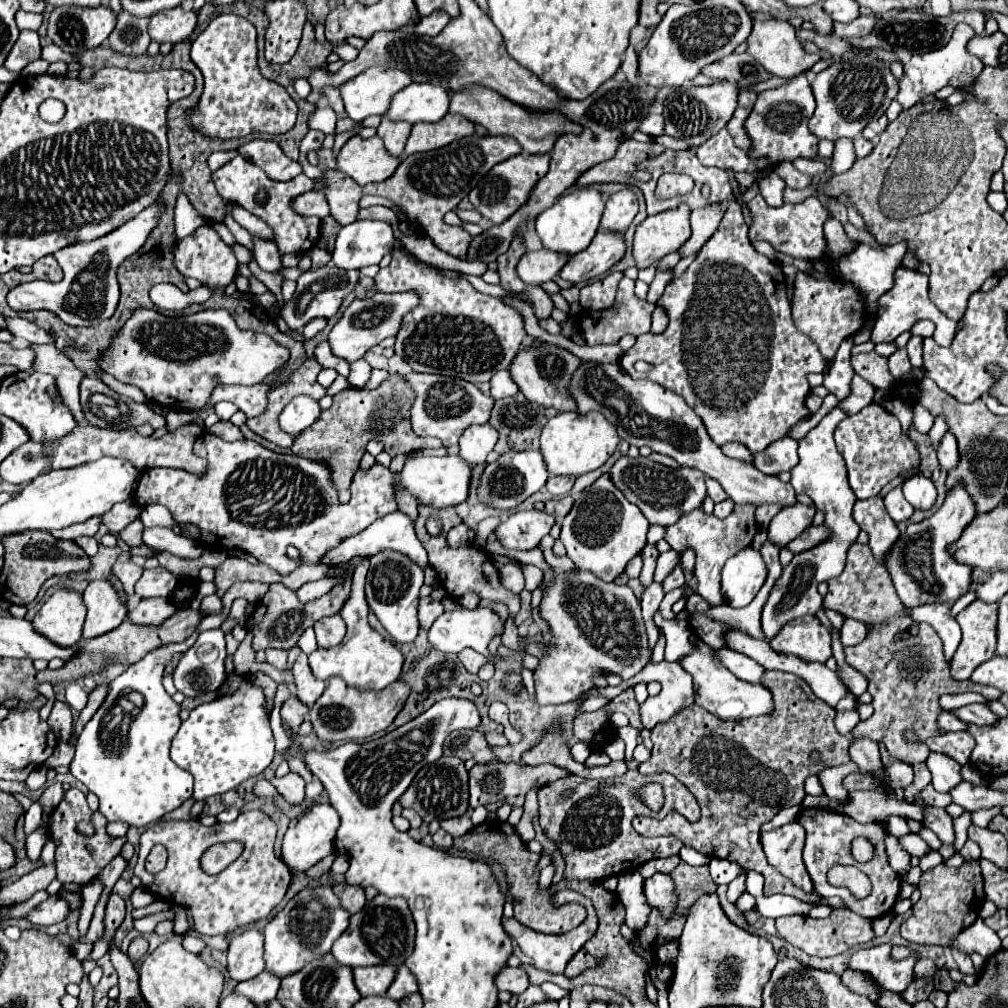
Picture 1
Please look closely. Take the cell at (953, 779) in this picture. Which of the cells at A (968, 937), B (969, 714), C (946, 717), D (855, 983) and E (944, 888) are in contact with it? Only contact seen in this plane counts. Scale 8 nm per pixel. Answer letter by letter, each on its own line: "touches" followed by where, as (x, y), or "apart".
A: apart
B: apart
C: apart
D: apart
E: apart

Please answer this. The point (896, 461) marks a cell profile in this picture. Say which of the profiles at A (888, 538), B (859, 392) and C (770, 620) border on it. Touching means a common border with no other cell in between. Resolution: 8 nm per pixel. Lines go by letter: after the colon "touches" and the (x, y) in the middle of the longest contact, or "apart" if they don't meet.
A: touches (869, 497)
B: touches (861, 409)
C: touches (843, 460)

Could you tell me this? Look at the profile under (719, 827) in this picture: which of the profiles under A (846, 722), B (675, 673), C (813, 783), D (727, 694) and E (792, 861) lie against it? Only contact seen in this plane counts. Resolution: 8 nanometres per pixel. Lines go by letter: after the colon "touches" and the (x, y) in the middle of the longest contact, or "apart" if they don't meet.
A: touches (836, 728)
B: touches (672, 716)
C: touches (805, 781)
D: touches (742, 718)
E: touches (780, 872)

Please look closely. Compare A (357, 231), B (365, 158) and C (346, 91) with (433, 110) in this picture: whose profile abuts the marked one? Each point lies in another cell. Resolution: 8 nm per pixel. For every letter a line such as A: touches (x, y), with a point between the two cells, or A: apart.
A: apart
B: apart
C: touches (394, 94)

